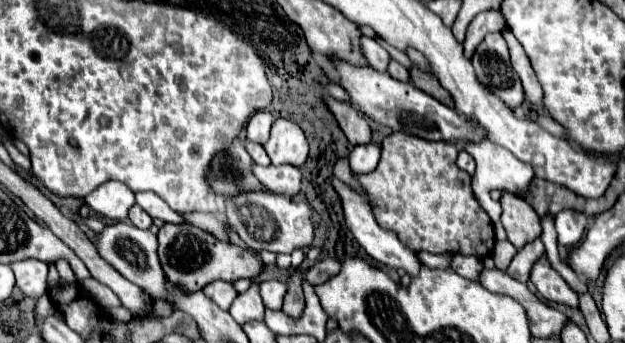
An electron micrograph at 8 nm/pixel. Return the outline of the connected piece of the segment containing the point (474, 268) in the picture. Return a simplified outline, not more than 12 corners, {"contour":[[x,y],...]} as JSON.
{"contour":[[456,254],[452,269],[466,279],[479,281],[482,260]]}

